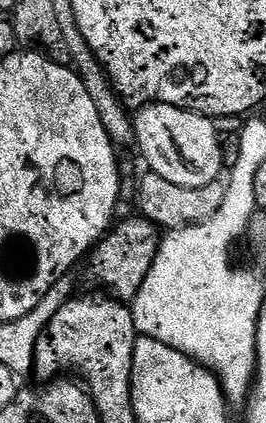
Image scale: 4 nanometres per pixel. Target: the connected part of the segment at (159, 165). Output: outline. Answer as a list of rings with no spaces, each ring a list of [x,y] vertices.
[[[148,103],[137,108],[134,120],[134,137],[137,150],[142,150],[151,172],[172,185],[200,189],[209,183],[219,182],[223,174],[222,144],[214,128],[213,118],[189,111],[187,107],[173,107],[167,103]]]

